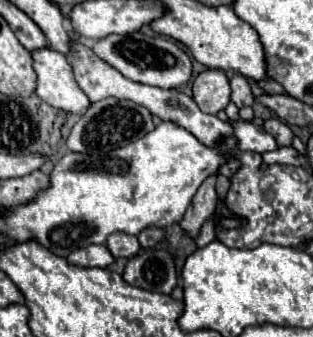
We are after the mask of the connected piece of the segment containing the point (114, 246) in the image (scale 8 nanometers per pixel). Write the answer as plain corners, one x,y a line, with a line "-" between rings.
114,232
110,234
110,240
106,240
106,248
114,258
132,258
138,254
140,244
136,236
124,234
124,232

